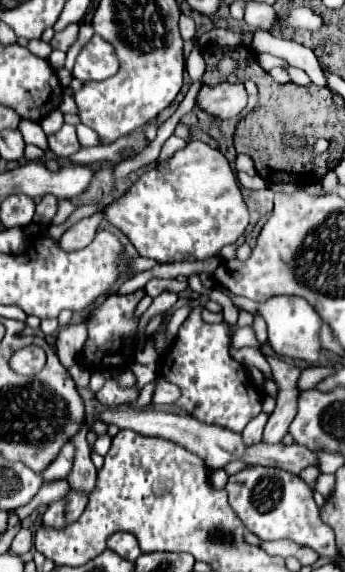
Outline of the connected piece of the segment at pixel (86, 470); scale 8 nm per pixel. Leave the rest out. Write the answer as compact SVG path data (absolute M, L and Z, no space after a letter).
M82 427L82 431L72 439L72 443L76 445L76 457L68 477L70 489L90 495L96 487L96 467L90 459L90 447L86 443L86 427Z

